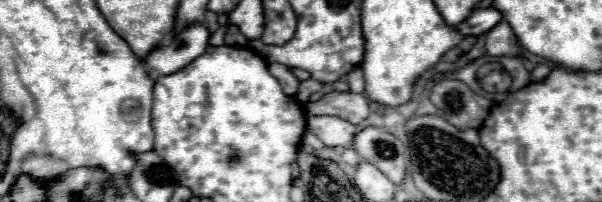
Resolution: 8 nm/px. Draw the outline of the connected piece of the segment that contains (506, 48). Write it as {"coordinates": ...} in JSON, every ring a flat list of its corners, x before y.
{"coordinates":[[501,20,495,28,487,32,485,48,489,56,511,56,511,54,515,56,521,52,521,46,515,34,513,34,513,46,511,46,511,26,505,20]]}

